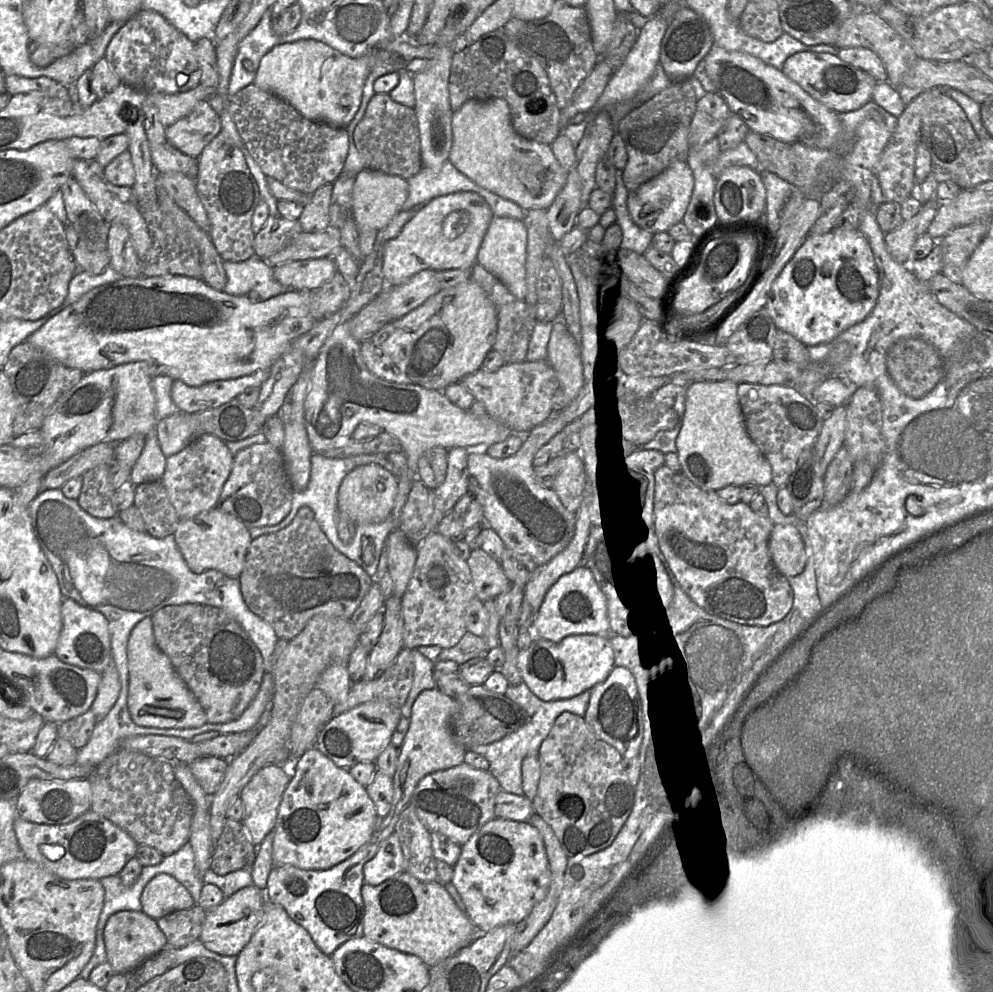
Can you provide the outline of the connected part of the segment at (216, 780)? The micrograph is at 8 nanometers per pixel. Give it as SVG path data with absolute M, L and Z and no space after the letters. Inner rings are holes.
M201 756L189 764L189 767L204 792L213 796L226 777L229 762L230 759Z

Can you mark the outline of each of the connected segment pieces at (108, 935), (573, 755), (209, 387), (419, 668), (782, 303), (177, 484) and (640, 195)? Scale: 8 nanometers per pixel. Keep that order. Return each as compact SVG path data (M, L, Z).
M119 911L111 915L104 928L103 938L107 961L116 972L124 974L130 973L168 946L156 920L143 911Z
M564 712L555 720L537 754L540 778L532 800L534 812L552 829L567 858L589 856L604 850L616 838L627 820L633 805L634 788L622 768L622 756L610 745L598 739L583 717Z
M270 369L226 380L215 380L192 387L174 380L171 397L179 411L195 414L217 408L241 394L248 387L260 387L268 379Z
M412 649L413 655L413 683L408 697L401 708L401 714L404 718L410 719L412 707L419 694L427 689L436 688L434 680L434 662L425 657L418 649Z
M857 229L831 230L830 232L821 235L810 235L809 233L803 244L798 248L794 256L774 281L765 308L778 330L782 330L792 335L806 346L816 346L830 342L843 331L863 321L872 312L878 296L879 274L871 247L866 237Z
M203 434L180 452L166 458L161 482L179 519L191 518L216 507L225 482L233 466L234 456L226 442L210 434Z
M675 162L655 178L641 185L635 191L629 191L628 195L628 211L634 223L652 234L659 232L668 232L669 229L682 222L689 202L691 200L694 188L693 173L686 162Z

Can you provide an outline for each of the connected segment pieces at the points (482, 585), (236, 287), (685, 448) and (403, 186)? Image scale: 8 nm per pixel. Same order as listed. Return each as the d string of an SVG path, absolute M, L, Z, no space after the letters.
M481 548L471 550L466 563L470 569L476 597L482 602L495 599L510 589L512 583L500 563Z
M256 255L241 262L223 262L227 282L223 292L233 296L244 296L256 291L262 301L295 289L275 280L274 268Z
M732 381L697 382L687 387L683 426L676 444L682 473L704 490L772 483L771 465L746 430L738 384Z
M363 169L355 178L353 186L353 220L359 233L367 230L379 231L386 227L393 217L402 210L408 197L407 181L399 176L380 171Z

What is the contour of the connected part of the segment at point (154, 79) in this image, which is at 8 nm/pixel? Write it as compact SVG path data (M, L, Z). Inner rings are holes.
M141 9L114 34L104 57L120 82L144 91L175 94L194 89L200 84L201 68L194 45L160 13Z

